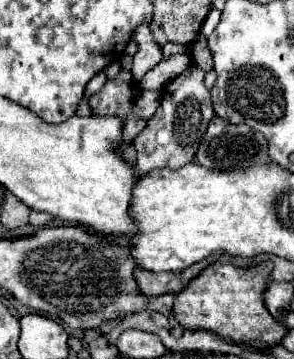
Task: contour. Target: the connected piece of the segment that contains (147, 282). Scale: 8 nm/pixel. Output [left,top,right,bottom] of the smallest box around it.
[134,251,224,298]

